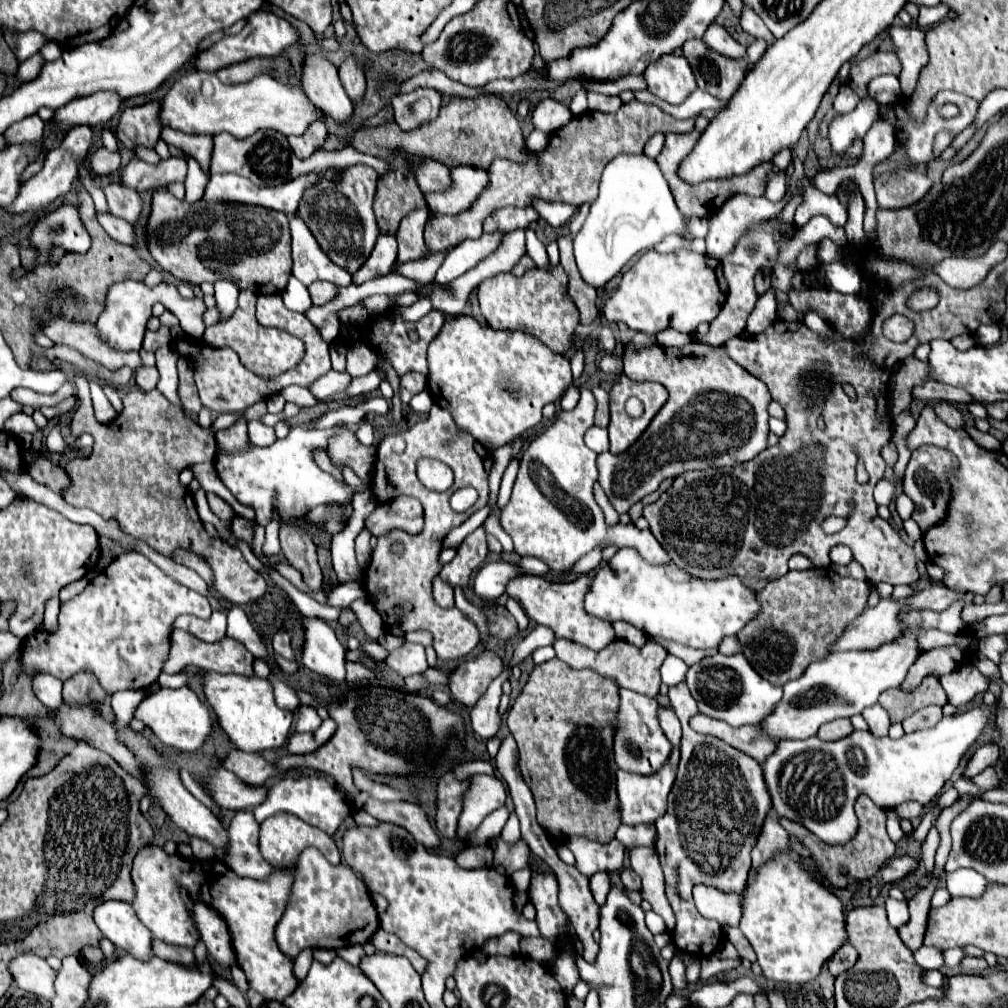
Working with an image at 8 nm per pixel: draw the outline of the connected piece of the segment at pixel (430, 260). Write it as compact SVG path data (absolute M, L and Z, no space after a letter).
M440 251L440 253L428 255L426 259L408 261L408 263L404 263L404 265L398 267L398 273L402 273L404 277L410 277L410 279L420 279L420 283L430 285L430 283L434 283L434 275L436 275L440 263L444 261L446 253L448 251Z

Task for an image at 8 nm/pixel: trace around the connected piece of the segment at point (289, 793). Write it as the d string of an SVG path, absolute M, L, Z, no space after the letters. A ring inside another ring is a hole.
M320 775L302 777L302 779L290 779L290 777L286 777L280 783L276 783L276 785L272 785L268 789L266 799L254 809L254 819L258 823L262 823L266 817L272 817L272 815L276 815L280 811L292 813L292 815L304 819L306 823L322 829L324 833L334 835L334 831L340 827L342 819L350 811L350 801L344 795L340 795L336 791L336 787L328 779L324 779Z

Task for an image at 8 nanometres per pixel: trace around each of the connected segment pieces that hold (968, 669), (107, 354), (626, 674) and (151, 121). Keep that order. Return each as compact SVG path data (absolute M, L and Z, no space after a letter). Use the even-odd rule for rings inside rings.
M964 661L956 671L952 671L952 675L940 677L940 683L948 695L948 703L958 707L974 699L974 695L986 691L990 685L974 661Z
M48 319L42 331L56 345L68 345L108 369L120 369L128 365L132 371L136 371L138 367L142 367L142 359L138 351L124 353L110 349L96 337L96 327L90 323L74 323L74 321L68 323L62 319Z
M556 639L554 651L560 661L564 661L566 665L570 665L574 669L592 669L598 675L614 679L618 687L626 687L626 689L644 693L648 697L656 697L656 693L660 689L660 665L668 655L666 649L660 649L660 645L656 641L647 641L644 647L634 647L621 639L612 641L608 647L604 647L600 651L588 651L588 647L580 647L580 643Z
M152 101L146 105L140 105L138 109L124 109L118 125L116 125L116 137L118 141L134 151L136 147L148 147L154 149L156 141L160 139L160 123L156 121L160 103Z

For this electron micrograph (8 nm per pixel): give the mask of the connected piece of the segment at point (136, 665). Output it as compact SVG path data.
M130 551L116 557L102 573L98 573L88 583L88 587L80 595L60 605L56 631L38 629L32 635L24 637L20 649L20 665L30 675L48 673L62 681L70 679L80 671L88 671L98 679L98 683L108 695L122 689L148 689L152 683L158 681L162 673L162 665L168 657L168 635L172 631L172 623L182 613L192 613L196 617L208 619L212 607L204 595L170 579L142 553Z

